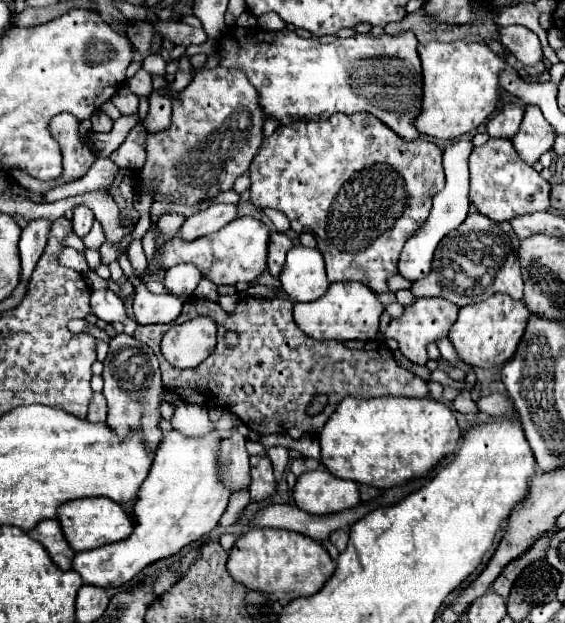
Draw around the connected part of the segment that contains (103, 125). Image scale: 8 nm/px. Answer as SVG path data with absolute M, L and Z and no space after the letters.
M95 111L91 115L91 123L93 123L93 131L101 131L101 133L109 133L113 127L113 121L103 111Z

